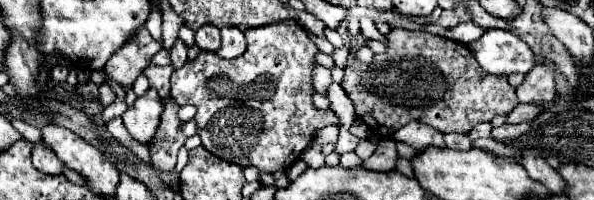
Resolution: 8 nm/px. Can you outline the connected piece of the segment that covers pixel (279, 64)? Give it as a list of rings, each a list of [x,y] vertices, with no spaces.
[[[277,21],[275,25],[263,25],[259,29],[247,29],[247,51],[235,59],[221,59],[217,53],[201,51],[195,61],[187,61],[171,75],[171,97],[183,105],[195,105],[197,133],[203,139],[203,147],[219,159],[237,163],[241,167],[255,165],[259,171],[275,173],[289,169],[311,143],[317,129],[327,125],[339,125],[339,117],[329,109],[317,109],[311,101],[311,71],[315,67],[317,45],[295,21]]]

